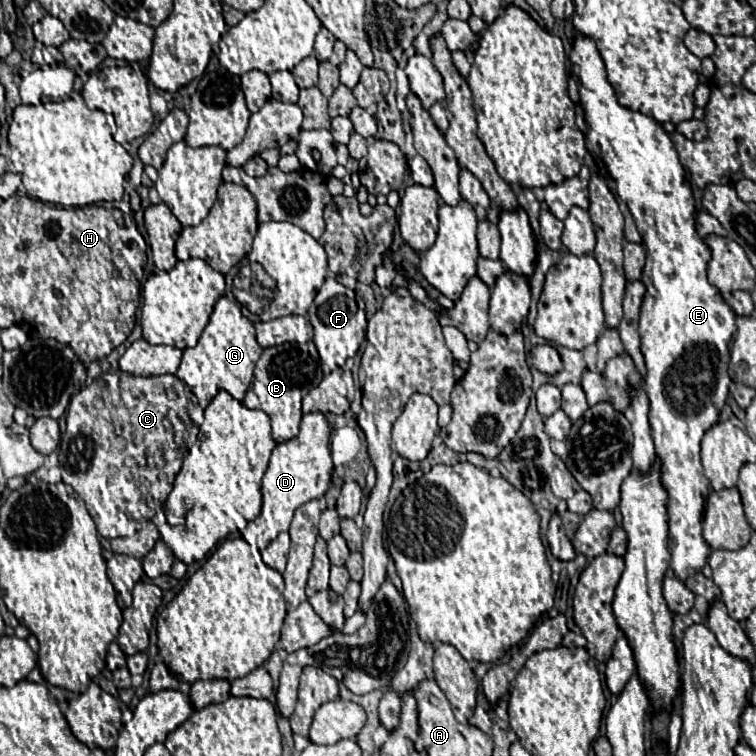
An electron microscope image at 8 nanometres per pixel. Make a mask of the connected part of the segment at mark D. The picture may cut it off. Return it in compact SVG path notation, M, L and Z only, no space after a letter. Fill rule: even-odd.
M307 413L301 419L301 429L297 437L275 445L269 467L263 475L263 509L257 519L247 523L249 543L255 543L259 549L265 549L281 531L289 529L293 513L297 507L321 499L331 483L333 461L329 451L331 429L323 413Z

